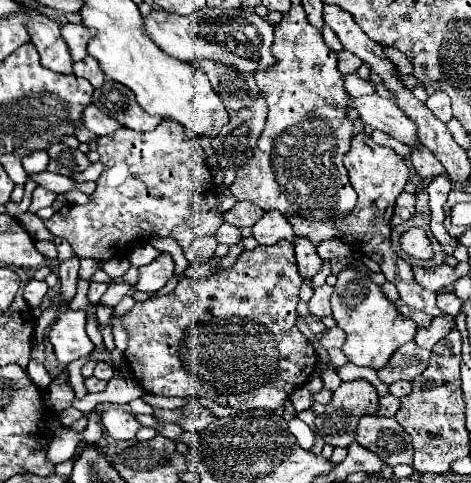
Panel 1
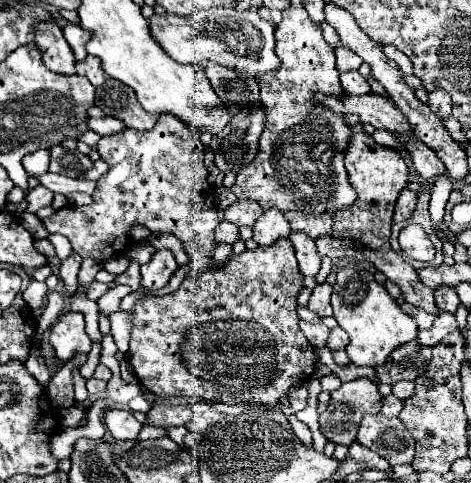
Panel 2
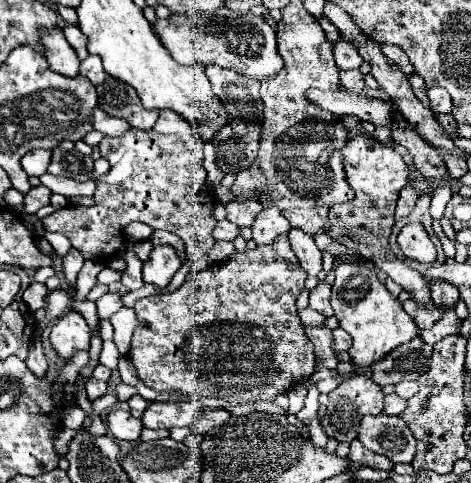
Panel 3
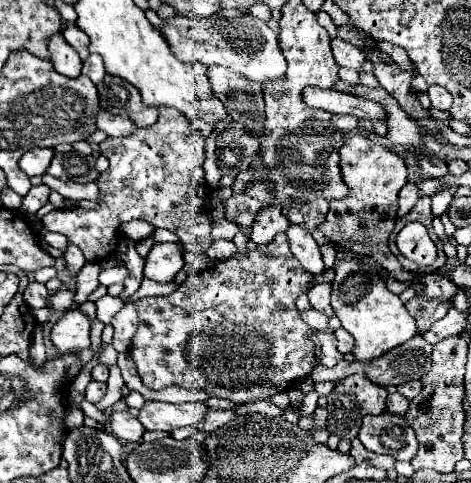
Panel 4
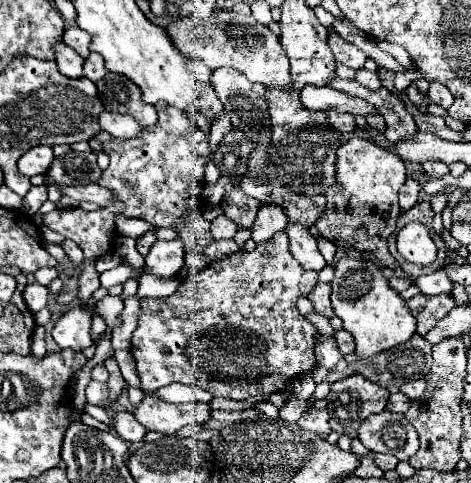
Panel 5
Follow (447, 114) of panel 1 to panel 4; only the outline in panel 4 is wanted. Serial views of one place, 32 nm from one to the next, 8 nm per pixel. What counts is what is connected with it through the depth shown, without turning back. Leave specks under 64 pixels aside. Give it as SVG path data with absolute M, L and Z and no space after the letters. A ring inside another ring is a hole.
M432 84L426 92L432 100L432 106L434 108L440 108L440 110L448 110L452 106L452 94L444 88L444 86L438 86L438 84Z

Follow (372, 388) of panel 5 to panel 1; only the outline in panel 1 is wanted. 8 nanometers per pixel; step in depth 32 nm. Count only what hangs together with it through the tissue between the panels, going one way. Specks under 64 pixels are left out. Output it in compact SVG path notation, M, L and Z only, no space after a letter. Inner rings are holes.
M352 380L342 382L338 390L334 390L330 404L326 406L326 412L322 412L316 418L316 432L320 432L326 440L326 444L332 446L350 446L356 438L356 424L366 414L376 414L380 408L380 396L376 388L368 380Z

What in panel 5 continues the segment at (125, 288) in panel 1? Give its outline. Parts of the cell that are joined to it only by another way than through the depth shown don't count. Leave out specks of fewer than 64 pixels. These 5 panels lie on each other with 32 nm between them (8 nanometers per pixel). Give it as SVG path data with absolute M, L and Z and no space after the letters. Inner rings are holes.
M106 296L98 302L98 314L102 314L106 318L108 326L120 326L122 324L122 314L124 310L124 300L122 296Z

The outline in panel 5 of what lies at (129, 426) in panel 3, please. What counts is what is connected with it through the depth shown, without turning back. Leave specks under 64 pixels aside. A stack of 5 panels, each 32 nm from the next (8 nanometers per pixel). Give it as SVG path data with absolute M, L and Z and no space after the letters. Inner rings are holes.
M118 412L114 416L114 430L126 442L140 442L148 432L130 412Z

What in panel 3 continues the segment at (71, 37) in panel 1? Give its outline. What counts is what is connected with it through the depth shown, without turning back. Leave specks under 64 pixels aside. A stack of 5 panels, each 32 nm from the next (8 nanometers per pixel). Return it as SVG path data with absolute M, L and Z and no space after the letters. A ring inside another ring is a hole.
M68 24L68 26L64 28L64 36L66 36L68 44L76 50L78 58L80 58L80 60L84 60L84 58L88 56L88 50L86 50L88 36L84 36L84 32L82 32L78 26L74 26L74 24Z

